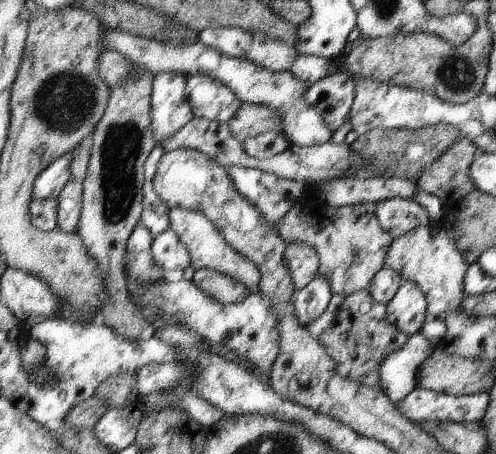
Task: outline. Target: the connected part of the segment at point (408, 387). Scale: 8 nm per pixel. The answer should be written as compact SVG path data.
M418 332L409 337L408 342L400 350L394 351L384 359L380 367L381 386L391 401L395 404L399 403L415 389L419 366L430 358L430 355L435 354L436 350L437 348L421 332Z

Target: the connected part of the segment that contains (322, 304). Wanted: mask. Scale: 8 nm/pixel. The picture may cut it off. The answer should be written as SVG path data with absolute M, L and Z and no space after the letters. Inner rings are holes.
M318 274L306 287L297 289L293 303L298 322L305 326L318 318L332 298L331 284L326 275Z

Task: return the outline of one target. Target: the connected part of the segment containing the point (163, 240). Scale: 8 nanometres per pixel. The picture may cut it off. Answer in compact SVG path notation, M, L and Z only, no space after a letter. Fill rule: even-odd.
M170 228L154 236L154 246L151 251L154 253L156 264L164 270L184 270L191 264L188 249Z

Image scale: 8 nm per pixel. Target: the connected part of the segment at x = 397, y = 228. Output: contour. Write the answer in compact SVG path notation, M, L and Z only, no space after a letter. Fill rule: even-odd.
M392 197L378 201L373 204L373 212L384 232L390 233L393 238L431 224L427 210L413 198Z

